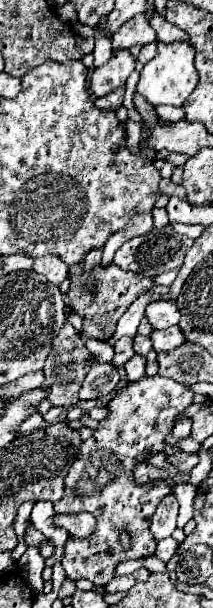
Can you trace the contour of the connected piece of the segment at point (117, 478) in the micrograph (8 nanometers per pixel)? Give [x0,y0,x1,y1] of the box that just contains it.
[54,375,192,585]

